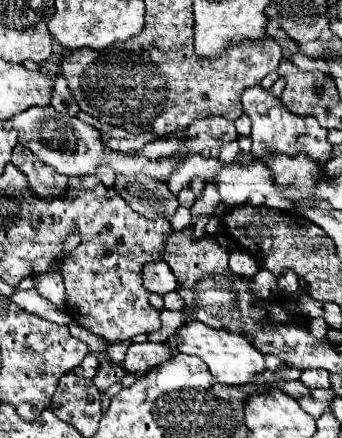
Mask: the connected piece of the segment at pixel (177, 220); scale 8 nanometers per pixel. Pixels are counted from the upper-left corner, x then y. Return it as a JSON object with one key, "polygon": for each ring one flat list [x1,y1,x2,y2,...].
{"polygon":[[180,207,174,215,172,215,172,219,170,219,170,225,172,225,172,229,178,229,178,227,186,227,188,223,190,223,190,219,192,219,192,215,190,215,190,209,188,207]]}

